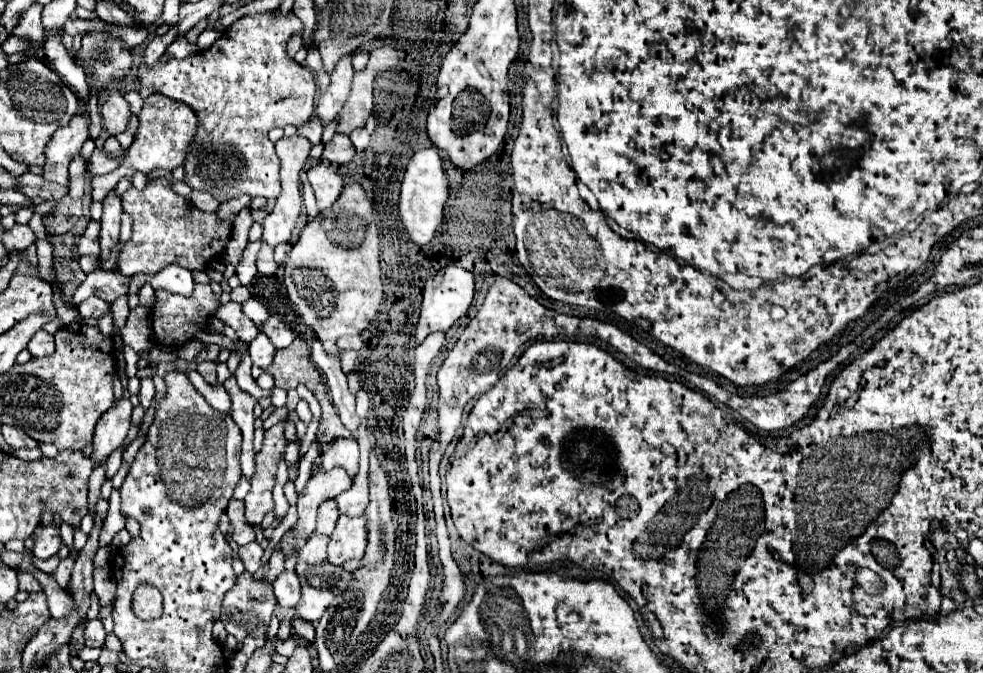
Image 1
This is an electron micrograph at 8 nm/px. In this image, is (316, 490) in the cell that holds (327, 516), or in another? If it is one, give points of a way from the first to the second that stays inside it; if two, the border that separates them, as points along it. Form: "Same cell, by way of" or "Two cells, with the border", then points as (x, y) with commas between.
Two cells, with the border (315, 532), (317, 525), (317, 510), (320, 508), (320, 505), (324, 501), (330, 499), (334, 500)

